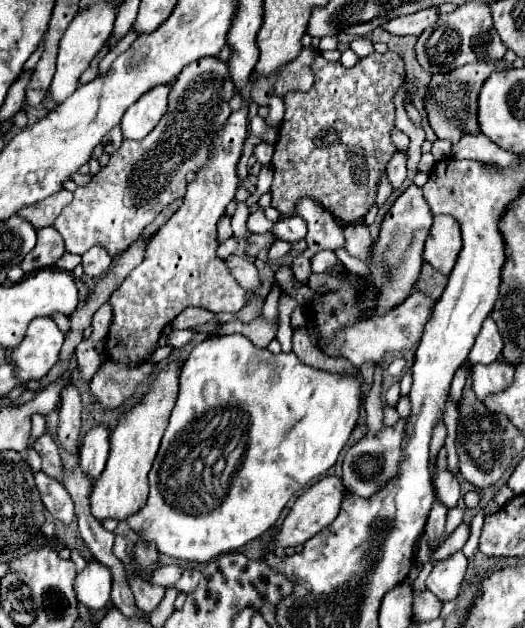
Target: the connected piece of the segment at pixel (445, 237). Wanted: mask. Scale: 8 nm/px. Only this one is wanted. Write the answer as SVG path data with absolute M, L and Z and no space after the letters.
M434 216L430 236L424 248L424 260L430 262L438 272L448 274L462 248L460 228L452 216Z

